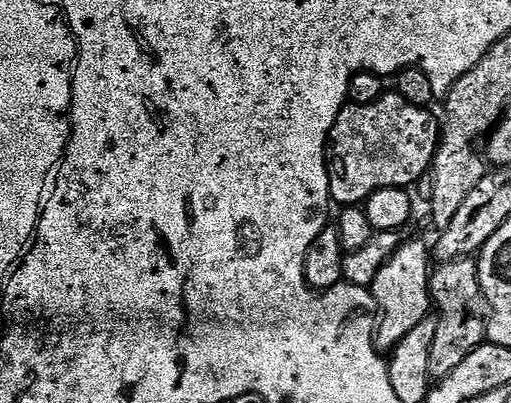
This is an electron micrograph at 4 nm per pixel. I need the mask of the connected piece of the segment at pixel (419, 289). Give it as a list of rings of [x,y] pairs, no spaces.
[[[406,240],[391,255],[391,259],[375,275],[375,283],[371,286],[371,292],[375,303],[379,320],[375,325],[375,340],[378,350],[391,351],[419,323],[423,323],[425,317],[431,313],[431,298],[429,295],[429,275],[431,272],[431,249],[421,241]]]

